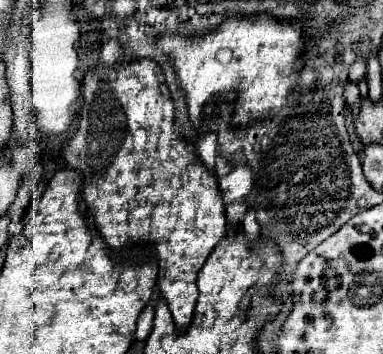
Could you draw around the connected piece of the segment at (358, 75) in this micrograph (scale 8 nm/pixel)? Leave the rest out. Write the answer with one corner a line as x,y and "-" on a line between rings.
356,59
352,65
350,65
350,71
348,71
348,79
352,79
356,85
364,79
364,73
366,73
366,61
364,59

